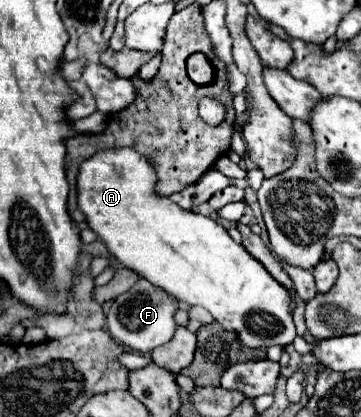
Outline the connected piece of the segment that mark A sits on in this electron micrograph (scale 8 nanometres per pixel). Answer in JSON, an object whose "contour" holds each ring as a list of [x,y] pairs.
{"contour":[[[114,147],[112,151],[100,151],[86,159],[78,171],[78,209],[84,213],[88,227],[102,239],[110,255],[126,269],[138,273],[154,287],[166,291],[176,301],[186,305],[200,305],[214,315],[224,329],[234,331],[246,347],[270,347],[290,345],[296,337],[292,319],[292,295],[276,283],[264,265],[252,257],[242,245],[234,243],[228,231],[214,219],[182,209],[170,197],[156,195],[156,169],[148,159],[130,147]]]}

